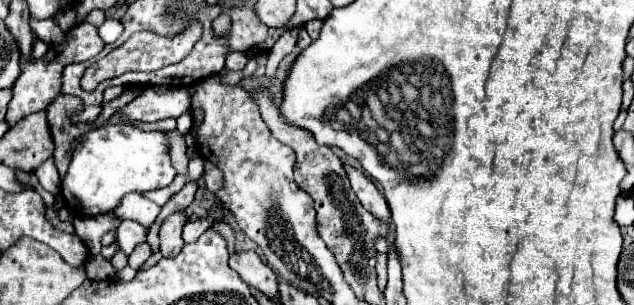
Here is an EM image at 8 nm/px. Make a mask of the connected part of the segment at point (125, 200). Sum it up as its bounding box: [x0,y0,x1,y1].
[114,193,160,227]

